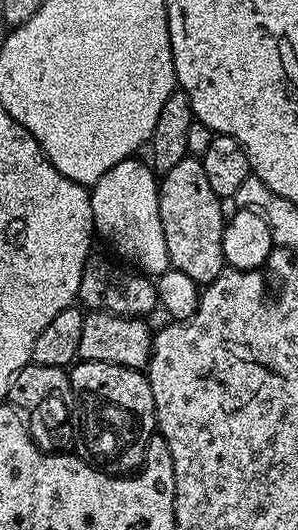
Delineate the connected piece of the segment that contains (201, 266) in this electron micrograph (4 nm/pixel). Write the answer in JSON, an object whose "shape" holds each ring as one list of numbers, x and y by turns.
{"shape":[[186,157,179,164,174,164,170,172,166,172,158,182,160,188,160,215,162,216,162,232,166,236,166,252,170,252,171,269,186,272,190,280,197,284,212,282,223,270,224,262,224,234,226,235,226,213,222,207,222,200,210,188,210,179,206,177,206,168,199,158]]}

